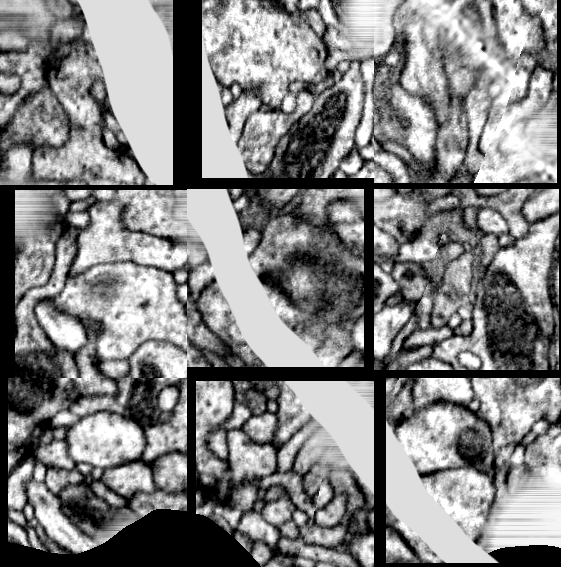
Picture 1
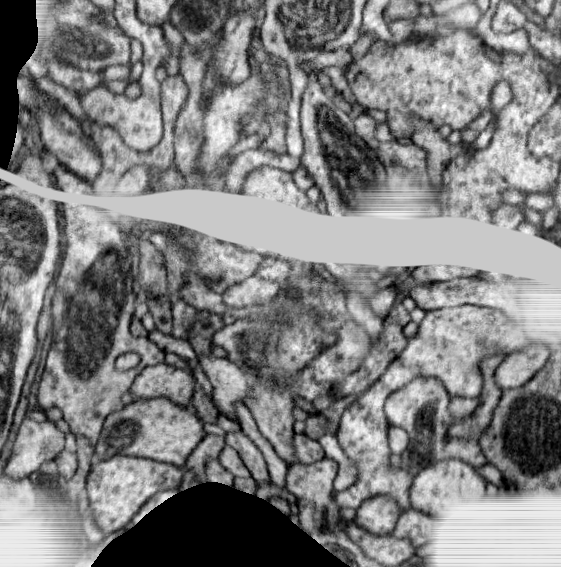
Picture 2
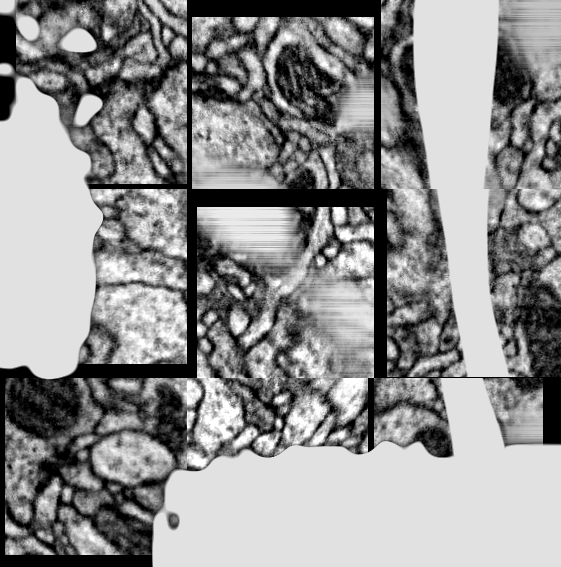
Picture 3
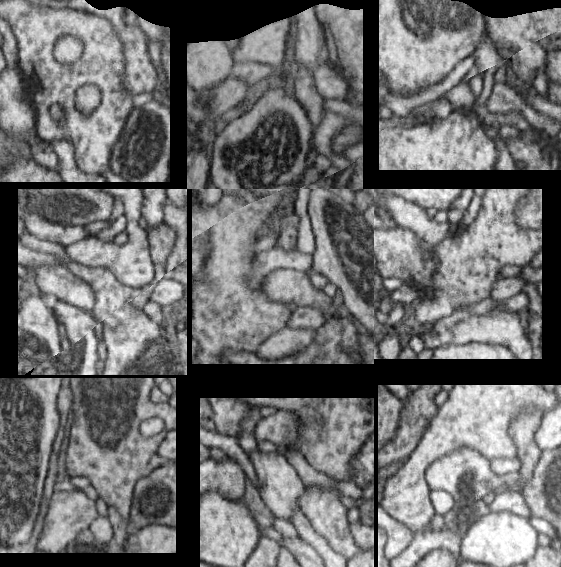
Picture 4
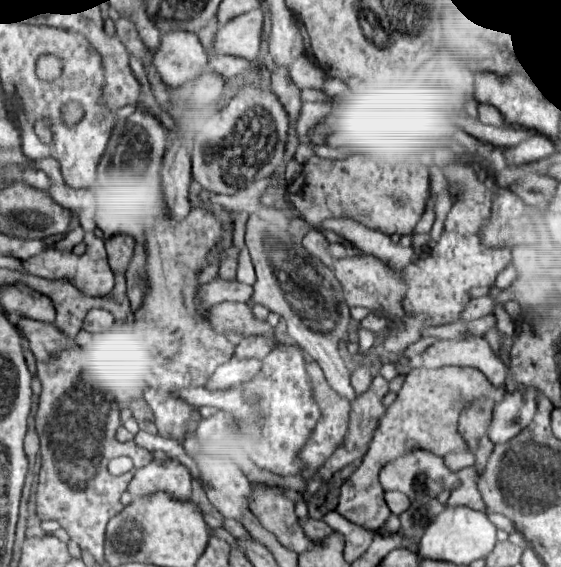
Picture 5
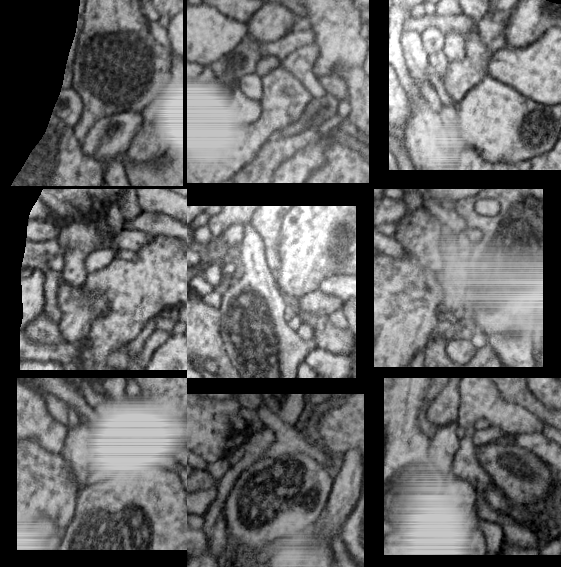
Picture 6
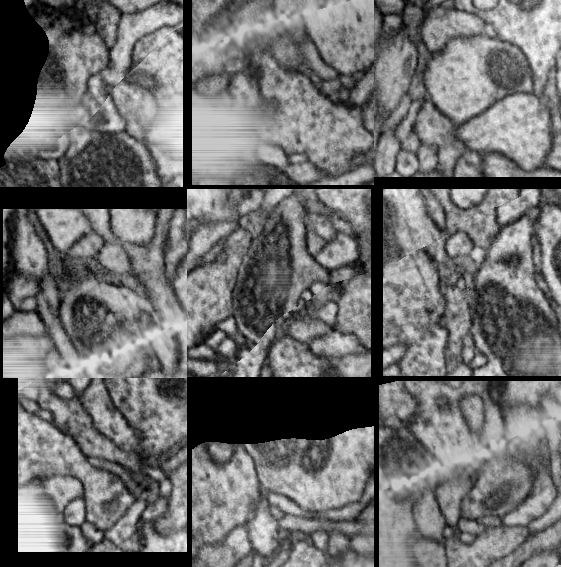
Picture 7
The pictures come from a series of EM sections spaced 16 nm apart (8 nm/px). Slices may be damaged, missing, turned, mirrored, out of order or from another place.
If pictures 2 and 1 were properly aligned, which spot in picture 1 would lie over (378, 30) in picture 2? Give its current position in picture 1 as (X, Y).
(305, 3)

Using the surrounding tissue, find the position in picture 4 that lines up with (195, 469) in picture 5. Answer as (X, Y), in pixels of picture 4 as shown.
(251, 468)

